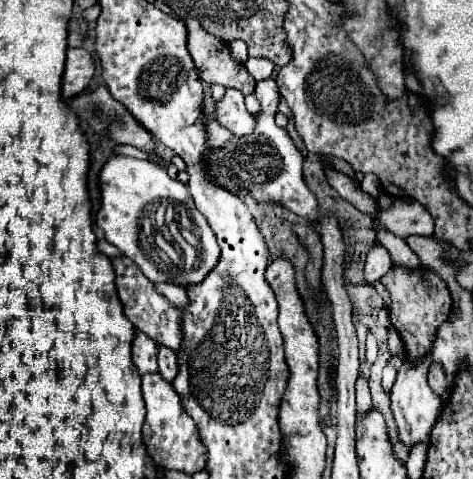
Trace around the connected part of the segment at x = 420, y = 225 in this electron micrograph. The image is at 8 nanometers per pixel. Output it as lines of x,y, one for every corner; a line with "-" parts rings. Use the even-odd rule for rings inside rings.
394,199
394,205
390,209
378,213
374,225
404,239
410,235
430,237
434,231
434,221
430,213
412,199

